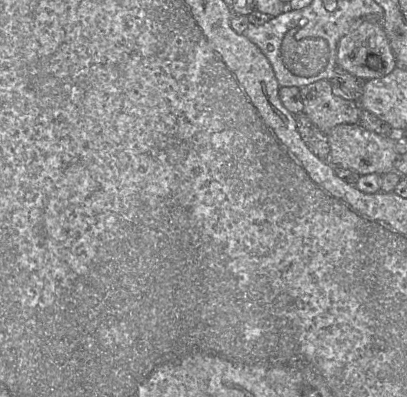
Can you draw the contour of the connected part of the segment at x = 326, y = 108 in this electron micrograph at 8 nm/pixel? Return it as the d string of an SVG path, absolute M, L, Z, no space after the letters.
M318 80L302 88L303 113L324 134L340 124L358 124L361 107L358 102L335 94L329 80Z

